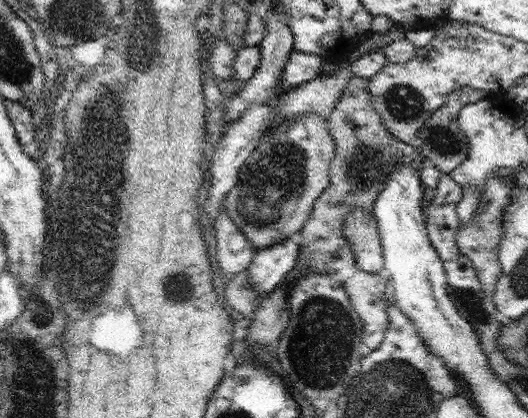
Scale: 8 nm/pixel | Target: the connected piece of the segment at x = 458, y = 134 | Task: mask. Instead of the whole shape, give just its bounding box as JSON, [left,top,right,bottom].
[417,86,489,174]

